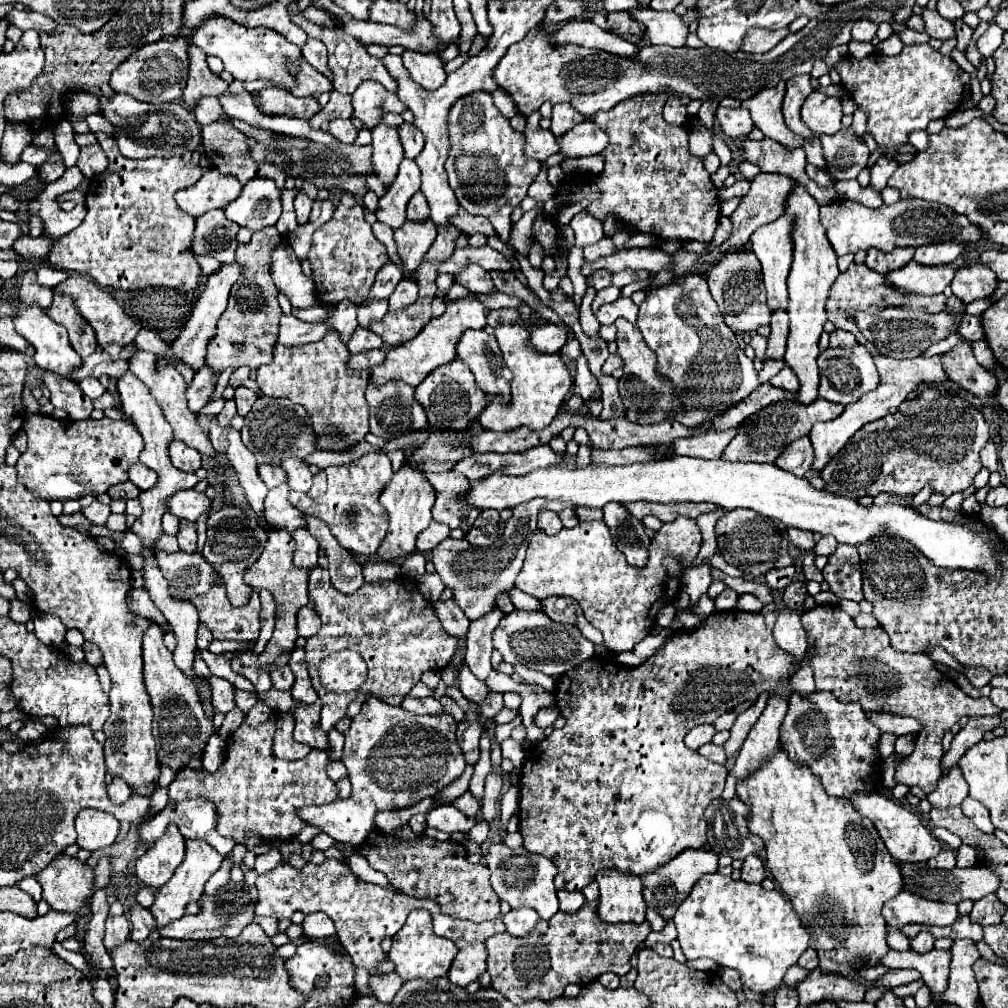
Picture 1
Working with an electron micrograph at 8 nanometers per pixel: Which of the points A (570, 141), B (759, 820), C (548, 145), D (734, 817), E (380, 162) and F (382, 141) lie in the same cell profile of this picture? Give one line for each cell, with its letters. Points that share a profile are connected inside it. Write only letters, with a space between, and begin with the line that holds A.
A
B
C
D
E F

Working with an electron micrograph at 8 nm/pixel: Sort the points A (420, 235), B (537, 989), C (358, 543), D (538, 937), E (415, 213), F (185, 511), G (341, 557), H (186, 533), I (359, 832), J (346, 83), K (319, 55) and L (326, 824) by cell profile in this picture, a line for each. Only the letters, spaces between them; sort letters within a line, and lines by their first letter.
A
B D
C
E
F
G
H
I L
J
K

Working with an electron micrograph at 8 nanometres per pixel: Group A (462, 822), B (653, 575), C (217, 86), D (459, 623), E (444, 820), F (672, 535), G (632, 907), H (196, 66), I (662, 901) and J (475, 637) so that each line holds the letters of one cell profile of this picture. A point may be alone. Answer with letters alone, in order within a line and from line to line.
A E
B F
C H
D
G
I
J

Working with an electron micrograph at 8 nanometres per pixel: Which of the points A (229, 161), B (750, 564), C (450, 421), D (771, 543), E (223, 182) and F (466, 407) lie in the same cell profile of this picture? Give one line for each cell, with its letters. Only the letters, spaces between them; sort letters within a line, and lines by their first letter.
A
B D
C F
E

